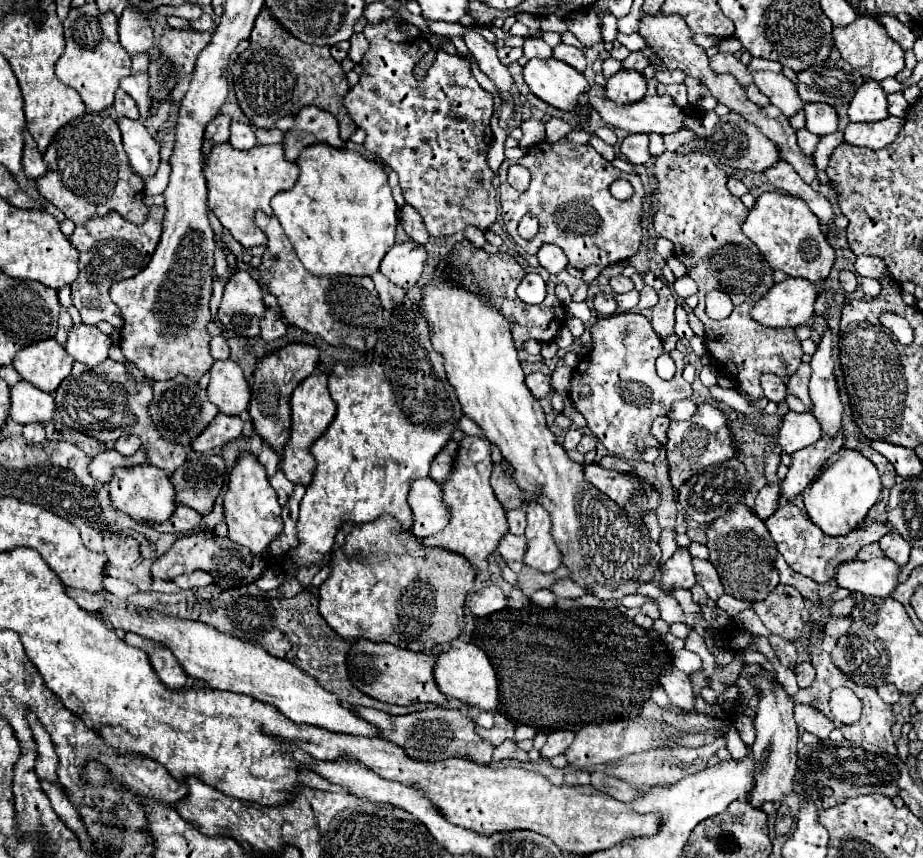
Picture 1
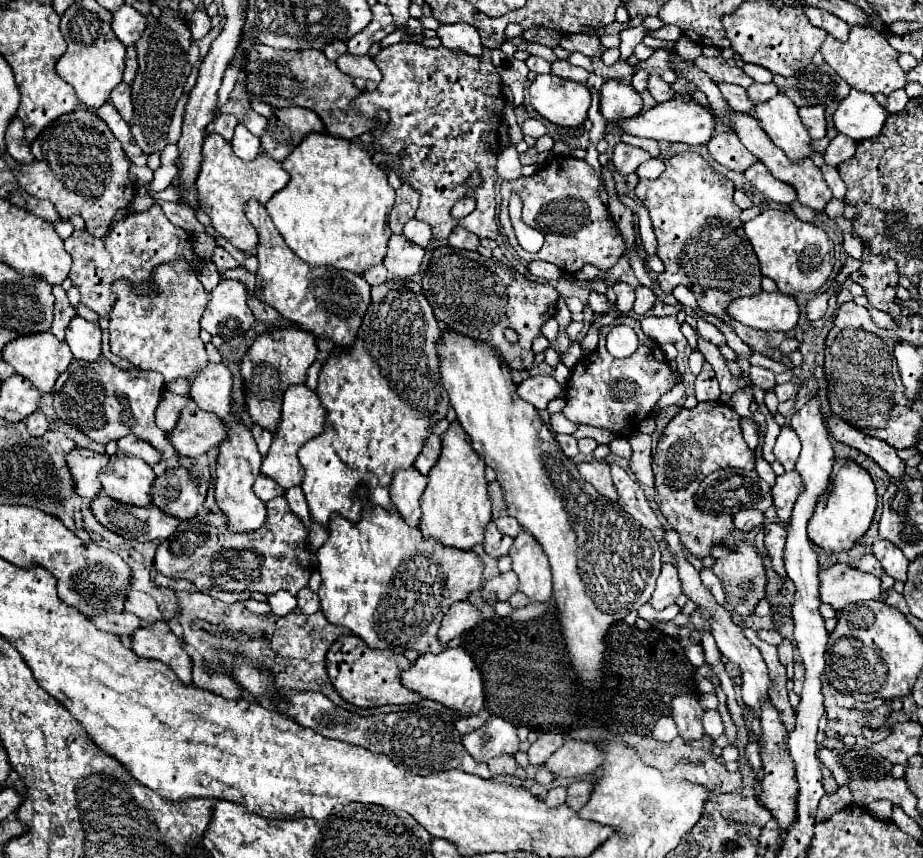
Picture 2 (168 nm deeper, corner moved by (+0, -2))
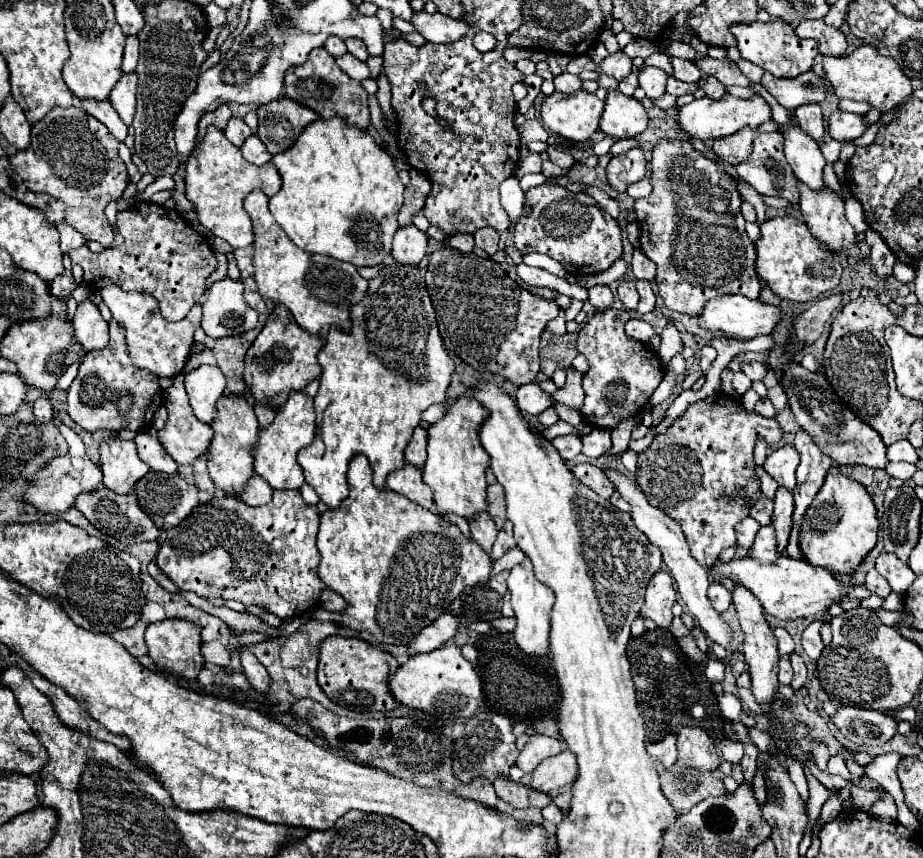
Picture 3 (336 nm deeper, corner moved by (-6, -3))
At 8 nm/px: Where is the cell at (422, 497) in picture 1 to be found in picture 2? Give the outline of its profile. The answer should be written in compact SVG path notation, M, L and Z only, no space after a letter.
M415 468L397 470L391 482L391 502L401 512L409 526L417 526L421 518L419 498L423 494L423 486L427 486L427 478L419 474Z

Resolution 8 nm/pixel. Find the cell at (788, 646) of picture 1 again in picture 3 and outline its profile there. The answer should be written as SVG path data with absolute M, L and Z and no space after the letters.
M789 655L781 657L781 669L779 669L779 681L783 685L789 685L793 679L793 667L789 667Z

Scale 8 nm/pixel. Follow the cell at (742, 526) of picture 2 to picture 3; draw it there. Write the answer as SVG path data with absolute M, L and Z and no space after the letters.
M745 517L739 525L737 525L737 541L741 547L751 547L753 539L757 535L757 531L761 529L761 525L753 519L753 517Z

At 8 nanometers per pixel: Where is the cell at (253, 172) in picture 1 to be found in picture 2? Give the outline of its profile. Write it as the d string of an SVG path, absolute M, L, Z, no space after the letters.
M217 134L205 136L203 162L195 182L195 188L199 192L199 208L211 218L211 226L217 230L217 234L221 234L235 248L247 252L247 250L255 250L257 246L257 232L247 222L243 212L245 202L257 198L261 204L265 204L275 192L279 192L287 184L287 180L289 174L281 170L279 162L267 158L267 154L259 154L255 160L245 162L237 158L231 150L231 144L219 138Z

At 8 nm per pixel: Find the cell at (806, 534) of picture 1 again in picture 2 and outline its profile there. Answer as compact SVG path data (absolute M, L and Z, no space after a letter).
M777 522L767 524L765 526L765 548L771 558L771 566L781 578L787 578L785 566L783 566L783 546L785 546L785 528L779 526Z

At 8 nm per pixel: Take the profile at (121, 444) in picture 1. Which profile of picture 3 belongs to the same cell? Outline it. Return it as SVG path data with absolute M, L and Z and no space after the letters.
M147 427L141 429L135 437L135 445L139 451L139 457L153 469L153 471L161 471L161 473L177 473L177 463L171 459L171 455L165 451L165 447L161 447L159 439L157 439L157 429L155 427Z

